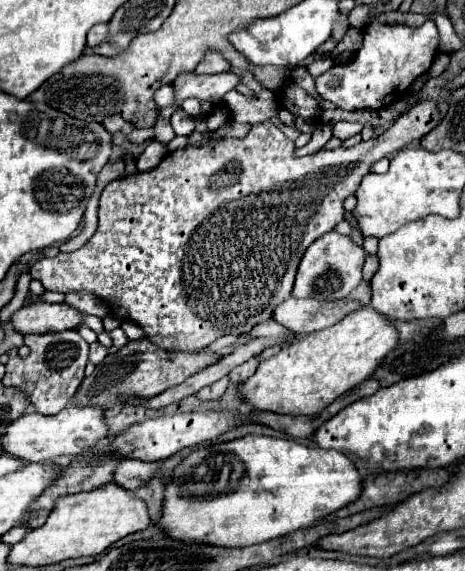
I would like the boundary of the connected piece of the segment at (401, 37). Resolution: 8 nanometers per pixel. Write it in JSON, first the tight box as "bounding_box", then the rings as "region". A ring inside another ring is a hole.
{"bounding_box":[315,19,439,109],"region":[[[427,19],[417,29],[407,27],[407,25],[379,25],[379,23],[373,23],[365,29],[363,47],[355,53],[351,65],[333,65],[329,71],[325,71],[321,77],[317,77],[317,81],[315,81],[317,93],[323,99],[333,101],[341,109],[383,109],[383,107],[389,107],[389,103],[395,103],[395,101],[399,101],[407,95],[413,79],[417,79],[419,75],[429,71],[429,67],[431,67],[431,63],[437,55],[437,45],[439,45],[439,35],[437,35],[437,27],[435,27],[433,19]],[[333,77],[339,79],[339,87],[331,87]]]}

